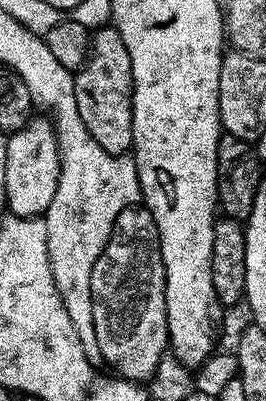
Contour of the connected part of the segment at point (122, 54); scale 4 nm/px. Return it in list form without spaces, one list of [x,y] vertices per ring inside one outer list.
[[[112,24],[99,26],[90,35],[90,53],[86,56],[86,62],[74,74],[74,91],[76,92],[76,108],[80,108],[80,120],[84,120],[84,128],[92,132],[92,140],[104,148],[109,154],[127,153],[134,145],[134,81],[132,80],[132,60],[128,60],[128,48],[124,48],[124,40],[120,40],[120,32]]]

